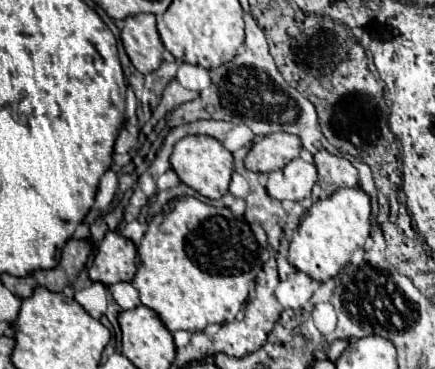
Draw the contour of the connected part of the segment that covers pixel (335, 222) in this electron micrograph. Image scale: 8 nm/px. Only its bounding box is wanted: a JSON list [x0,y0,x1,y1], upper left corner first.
[288,188,370,282]

